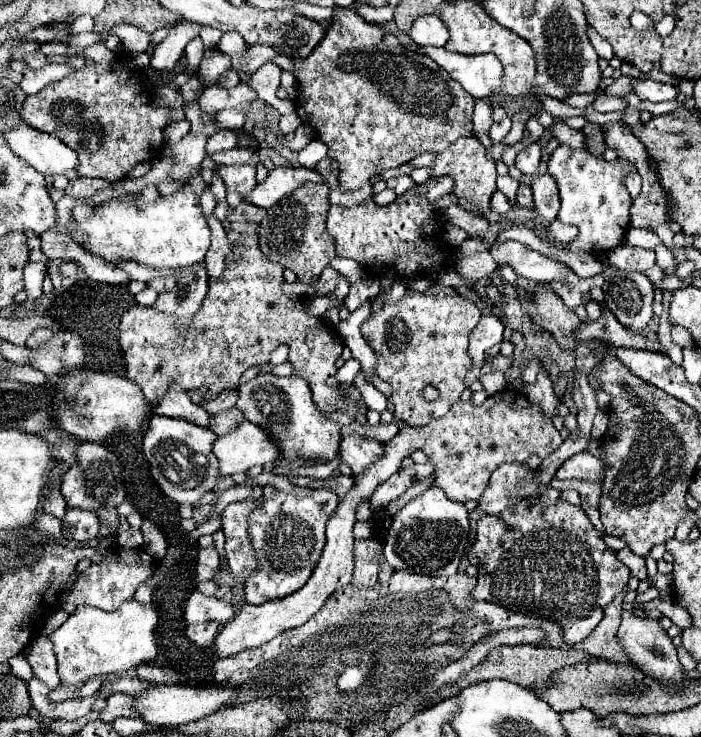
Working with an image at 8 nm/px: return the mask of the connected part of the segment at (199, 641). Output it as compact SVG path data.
M207 621L207 623L197 623L187 627L187 637L193 641L197 647L209 647L217 635L219 623L217 621Z

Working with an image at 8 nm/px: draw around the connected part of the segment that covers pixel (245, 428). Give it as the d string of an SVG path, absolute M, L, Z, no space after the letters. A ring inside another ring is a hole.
M251 421L241 423L241 427L229 435L221 435L213 445L213 453L219 459L221 475L245 473L251 467L263 467L281 457L277 441Z

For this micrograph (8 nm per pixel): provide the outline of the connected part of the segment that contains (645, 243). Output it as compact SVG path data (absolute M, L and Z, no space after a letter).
M631 227L627 231L627 245L643 247L643 249L655 249L657 245L661 245L661 239L651 229L633 229Z

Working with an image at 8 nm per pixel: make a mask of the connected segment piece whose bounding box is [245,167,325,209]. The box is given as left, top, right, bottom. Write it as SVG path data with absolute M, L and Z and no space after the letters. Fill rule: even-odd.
M277 167L271 175L259 183L245 199L257 207L273 207L283 197L289 197L297 187L303 183L325 182L324 178L316 171L305 167Z

